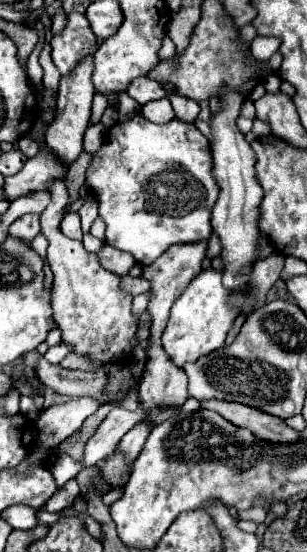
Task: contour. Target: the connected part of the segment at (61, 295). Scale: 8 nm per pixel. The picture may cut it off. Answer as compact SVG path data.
M54 182L50 186L52 202L40 214L42 234L48 238L48 264L54 272L54 288L50 296L52 318L62 330L62 340L74 346L76 354L88 356L92 360L100 360L102 364L110 362L130 362L134 358L136 346L136 328L138 318L132 314L132 296L126 294L118 284L120 276L104 270L98 264L96 254L88 252L82 242L66 238L60 232L60 222L64 216L64 208L68 206L68 192L62 182Z

